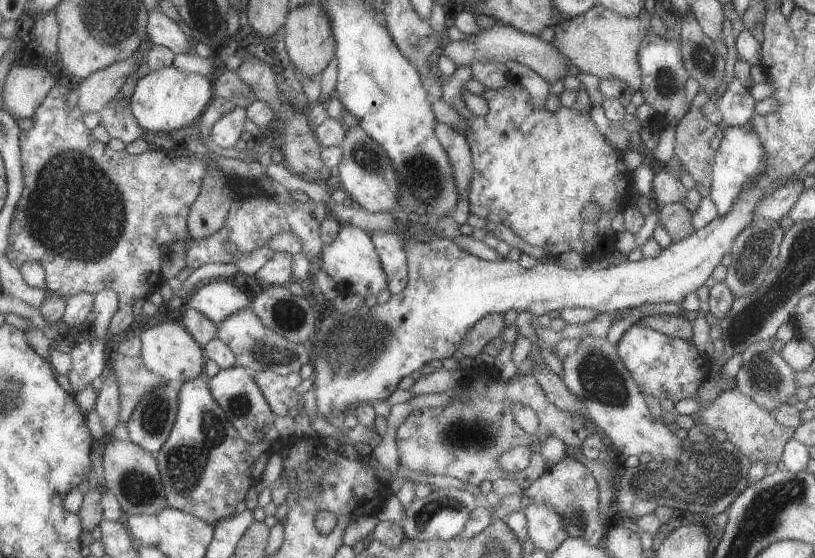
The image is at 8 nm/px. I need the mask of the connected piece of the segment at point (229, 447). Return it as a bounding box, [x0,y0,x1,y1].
[153,375,271,526]

